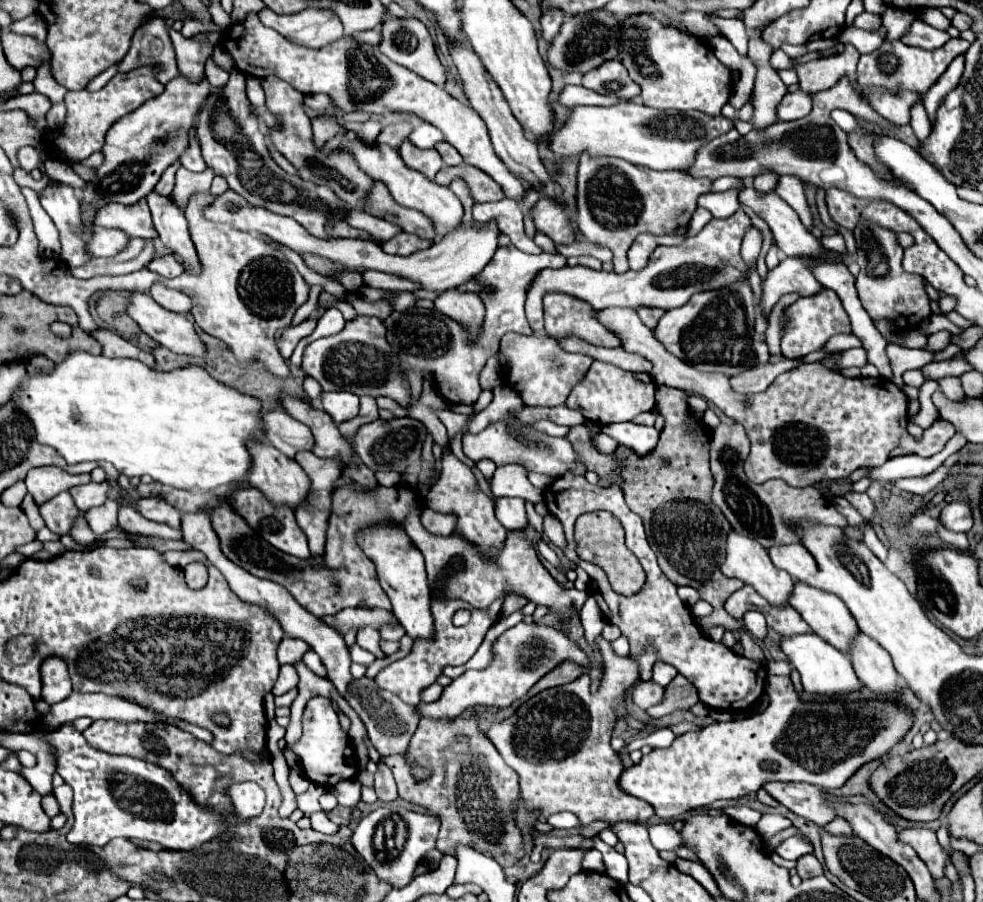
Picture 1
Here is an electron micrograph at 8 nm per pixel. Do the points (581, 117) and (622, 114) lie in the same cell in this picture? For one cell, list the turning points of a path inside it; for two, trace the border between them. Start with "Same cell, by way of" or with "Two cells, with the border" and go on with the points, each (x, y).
Same cell, by way of (601, 126)

